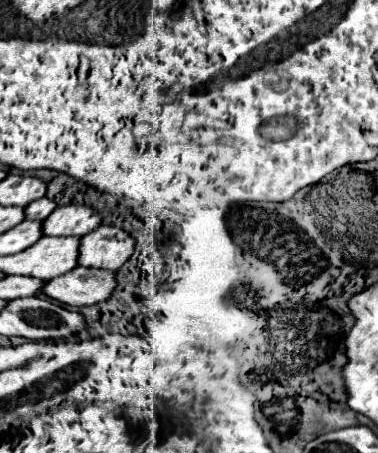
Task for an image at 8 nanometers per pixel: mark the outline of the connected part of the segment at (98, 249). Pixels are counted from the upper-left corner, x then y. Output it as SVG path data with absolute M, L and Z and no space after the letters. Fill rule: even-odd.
M100 225L80 239L78 265L118 271L134 251L134 241L118 227Z

